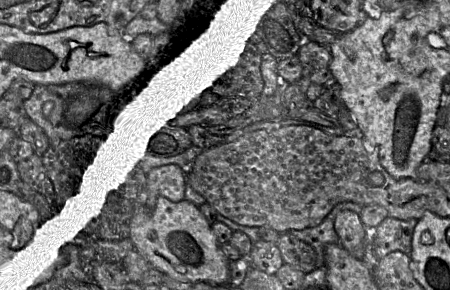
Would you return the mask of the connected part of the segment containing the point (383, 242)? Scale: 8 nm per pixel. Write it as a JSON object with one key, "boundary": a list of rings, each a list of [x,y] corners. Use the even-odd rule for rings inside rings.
{"boundary":[[[387,216],[373,230],[375,262],[391,252],[400,251],[408,256],[412,251],[412,237],[416,219],[400,220]]]}

